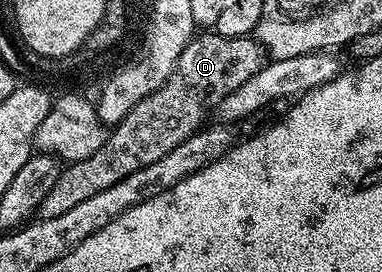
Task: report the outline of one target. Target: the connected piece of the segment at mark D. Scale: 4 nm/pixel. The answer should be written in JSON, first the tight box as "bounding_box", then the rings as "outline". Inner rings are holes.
{"bounding_box":[37,31,268,220],"outline":[[[216,31],[199,32],[184,47],[172,75],[152,95],[140,99],[123,121],[113,126],[112,132],[98,150],[92,151],[88,159],[67,164],[53,184],[51,191],[40,203],[37,220],[56,219],[64,211],[72,211],[76,203],[84,203],[96,191],[120,183],[132,171],[156,163],[156,159],[168,155],[172,147],[184,143],[193,133],[203,128],[206,116],[217,110],[218,104],[236,87],[248,83],[256,71],[266,64],[268,54],[253,36],[222,37]],[[203,120],[203,121],[202,121]]]}

